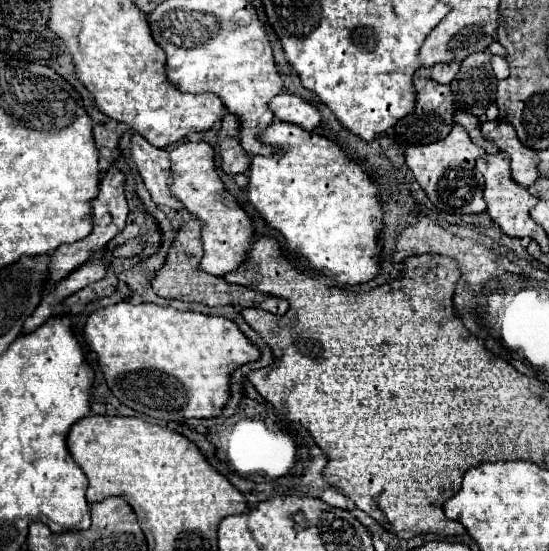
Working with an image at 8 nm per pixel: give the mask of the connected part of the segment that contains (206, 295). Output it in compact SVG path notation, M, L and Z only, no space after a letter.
M196 219L186 221L184 225L180 225L164 265L156 271L154 279L152 279L152 289L156 295L166 297L166 299L180 299L180 301L198 301L198 303L206 303L210 307L218 307L218 305L232 305L232 307L258 307L264 311L270 311L274 315L284 315L288 311L288 303L280 297L272 297L272 295L262 295L254 289L248 287L240 287L240 285L230 285L226 281L222 281L222 277L214 277L208 273L202 273L198 269L198 261L202 259L202 245L200 245L200 229L202 223Z

